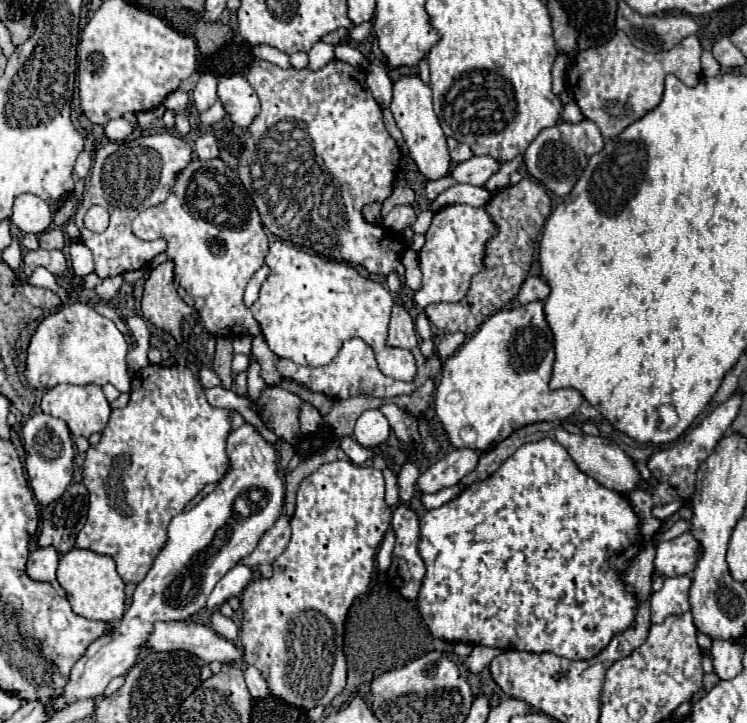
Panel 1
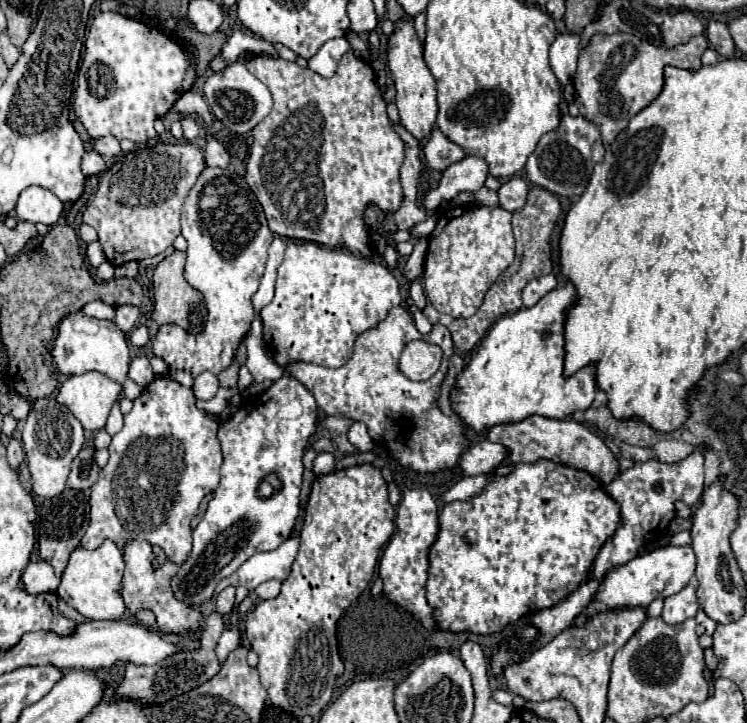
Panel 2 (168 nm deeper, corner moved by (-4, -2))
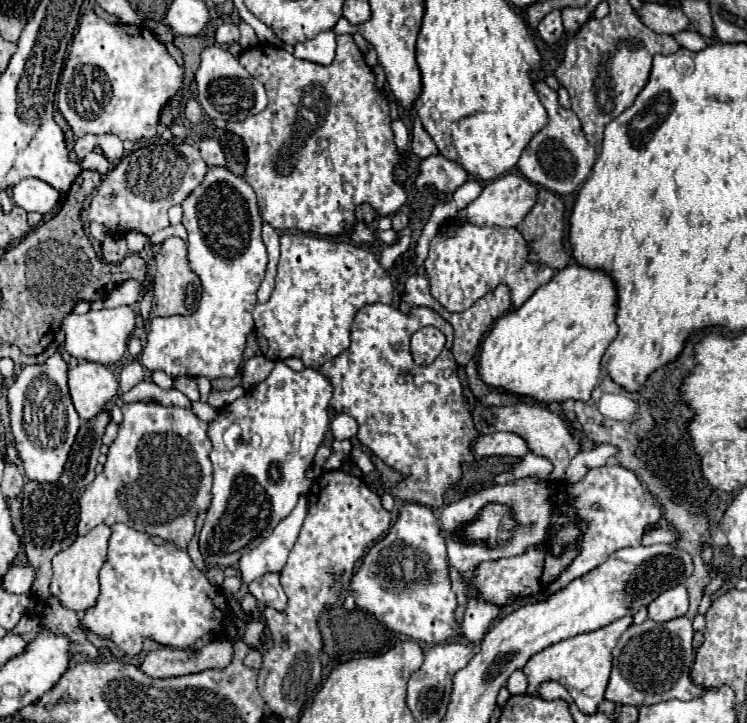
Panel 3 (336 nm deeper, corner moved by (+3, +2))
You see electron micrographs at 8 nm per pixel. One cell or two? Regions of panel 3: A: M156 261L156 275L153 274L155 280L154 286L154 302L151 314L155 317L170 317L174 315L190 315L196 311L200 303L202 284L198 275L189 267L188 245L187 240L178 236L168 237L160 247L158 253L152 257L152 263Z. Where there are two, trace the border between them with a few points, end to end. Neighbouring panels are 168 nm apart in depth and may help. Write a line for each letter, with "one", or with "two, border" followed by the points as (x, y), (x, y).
A: one

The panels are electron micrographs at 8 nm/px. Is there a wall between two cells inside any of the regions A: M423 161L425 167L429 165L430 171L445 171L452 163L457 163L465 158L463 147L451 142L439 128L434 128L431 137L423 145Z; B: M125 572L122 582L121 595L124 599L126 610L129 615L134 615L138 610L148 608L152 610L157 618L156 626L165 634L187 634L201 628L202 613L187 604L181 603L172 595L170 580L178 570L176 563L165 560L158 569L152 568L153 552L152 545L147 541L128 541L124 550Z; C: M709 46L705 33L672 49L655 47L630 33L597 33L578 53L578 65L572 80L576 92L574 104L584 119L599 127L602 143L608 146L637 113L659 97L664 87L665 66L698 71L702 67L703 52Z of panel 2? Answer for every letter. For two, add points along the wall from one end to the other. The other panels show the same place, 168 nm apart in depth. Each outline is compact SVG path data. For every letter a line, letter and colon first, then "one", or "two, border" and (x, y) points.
A: one
B: one
C: one

